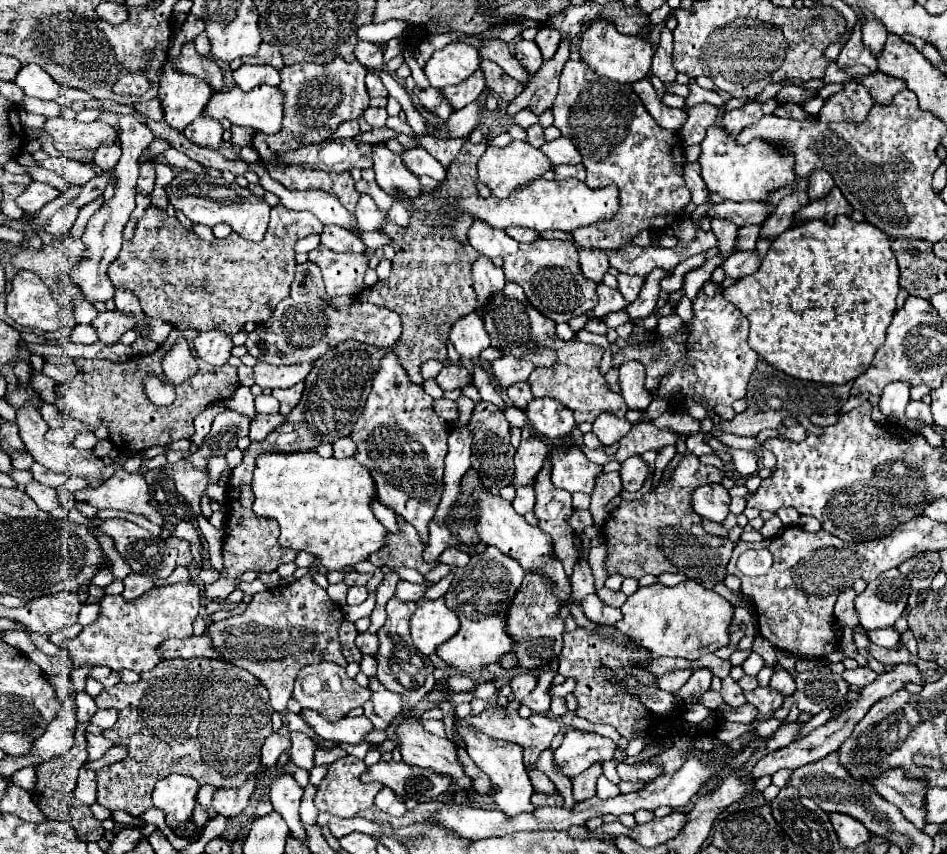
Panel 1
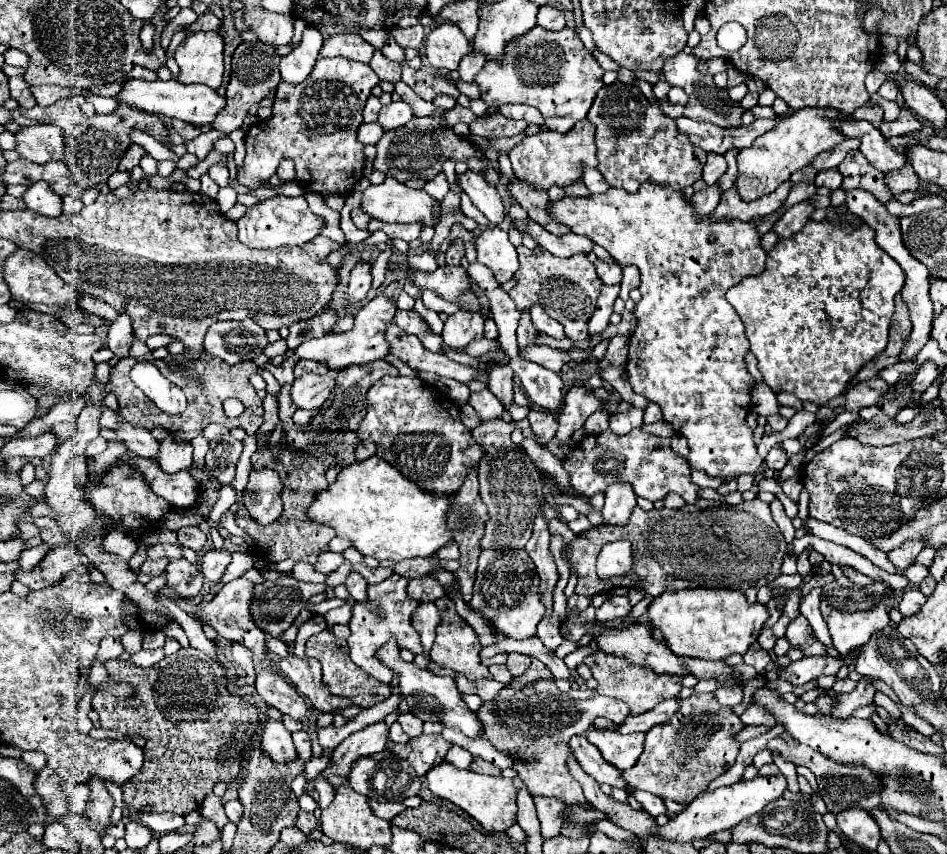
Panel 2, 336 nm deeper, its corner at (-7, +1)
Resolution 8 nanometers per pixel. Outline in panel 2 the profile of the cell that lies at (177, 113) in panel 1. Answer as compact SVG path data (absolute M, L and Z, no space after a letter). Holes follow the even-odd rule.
M190 32L182 40L174 58L180 66L178 82L206 84L218 90L222 84L224 36L220 32Z

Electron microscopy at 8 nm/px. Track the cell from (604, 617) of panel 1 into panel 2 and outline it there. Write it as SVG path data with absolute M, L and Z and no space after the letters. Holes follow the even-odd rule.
M612 596L596 610L596 620L598 622L612 622L616 618L628 616L630 610L632 610L632 606L630 606L628 596Z

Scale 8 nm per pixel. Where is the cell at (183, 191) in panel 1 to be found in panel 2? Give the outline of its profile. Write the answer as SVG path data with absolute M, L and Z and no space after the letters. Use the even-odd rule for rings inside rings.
M276 196L272 200L264 200L248 208L248 212L236 222L238 224L238 238L242 244L250 248L278 248L278 246L302 246L320 234L324 220L316 216L304 196L288 198Z

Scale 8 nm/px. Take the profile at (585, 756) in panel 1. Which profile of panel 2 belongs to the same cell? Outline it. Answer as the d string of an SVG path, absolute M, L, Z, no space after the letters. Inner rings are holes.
M590 730L586 738L600 750L604 760L614 764L616 768L628 770L632 768L642 750L644 750L644 734L620 734L614 730Z

